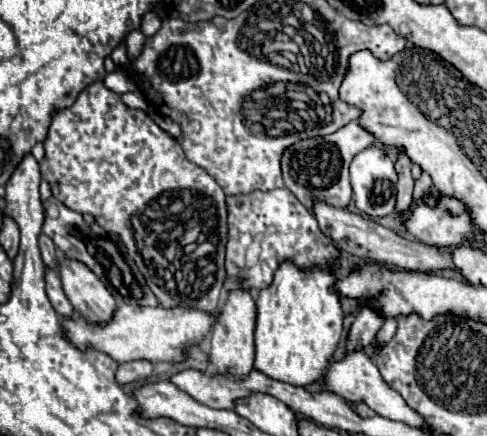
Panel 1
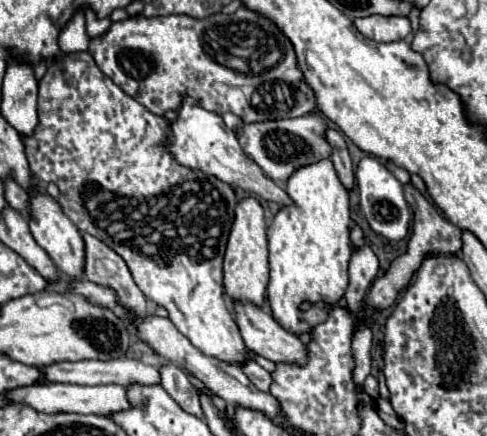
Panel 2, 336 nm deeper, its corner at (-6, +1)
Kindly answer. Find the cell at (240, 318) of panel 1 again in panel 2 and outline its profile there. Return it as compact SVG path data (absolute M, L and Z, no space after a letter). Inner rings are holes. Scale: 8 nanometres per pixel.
M246 195L244 199L238 201L234 213L236 215L224 255L224 289L228 297L250 301L260 307L268 285L268 243L266 243L264 209L256 197Z

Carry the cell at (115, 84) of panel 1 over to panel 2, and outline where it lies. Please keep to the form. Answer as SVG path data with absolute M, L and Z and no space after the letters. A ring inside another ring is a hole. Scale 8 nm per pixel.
M78 9L72 19L66 23L66 27L58 35L58 45L62 53L76 53L88 49L88 35L84 25L84 11Z

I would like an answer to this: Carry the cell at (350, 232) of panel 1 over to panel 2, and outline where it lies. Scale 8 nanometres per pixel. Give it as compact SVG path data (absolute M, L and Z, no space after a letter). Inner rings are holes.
M188 95L182 97L182 105L176 109L176 113L178 113L178 117L168 123L170 135L162 143L162 147L168 153L172 153L172 157L180 165L186 165L188 169L194 169L194 171L202 171L206 175L214 175L220 181L224 181L232 187L240 187L244 191L256 193L258 197L262 197L266 201L276 201L280 205L292 203L290 197L286 195L286 191L282 187L278 187L272 179L268 179L264 175L264 171L242 151L234 131L224 125L222 117L218 113L206 111L204 107L198 105L196 99L188 97Z

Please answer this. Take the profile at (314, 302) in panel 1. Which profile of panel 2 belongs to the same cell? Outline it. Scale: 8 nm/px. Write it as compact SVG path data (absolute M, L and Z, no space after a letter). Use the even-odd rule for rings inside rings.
M330 159L302 165L286 181L286 193L294 201L282 207L268 227L270 249L270 281L268 297L272 315L290 333L308 333L314 325L326 319L328 309L312 307L300 311L302 301L326 301L330 305L344 297L348 285L350 247L350 195L340 183Z

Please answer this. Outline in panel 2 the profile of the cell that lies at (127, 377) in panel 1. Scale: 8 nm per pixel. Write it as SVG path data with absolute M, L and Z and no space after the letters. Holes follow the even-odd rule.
M84 233L84 277L94 283L112 287L118 293L118 301L130 311L146 317L150 303L132 279L126 261L112 251L100 239Z

